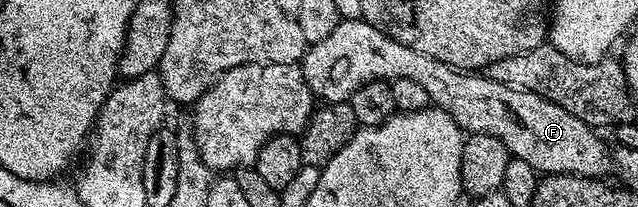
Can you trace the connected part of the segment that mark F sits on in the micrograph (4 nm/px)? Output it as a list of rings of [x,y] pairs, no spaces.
[[[362,17],[344,19],[324,40],[312,43],[299,65],[307,88],[322,103],[347,102],[363,84],[374,81],[391,84],[395,80],[415,80],[426,90],[430,103],[438,110],[446,110],[462,131],[503,140],[510,155],[527,160],[538,175],[578,174],[604,179],[611,170],[610,147],[605,147],[594,127],[579,120],[579,116],[571,116],[567,108],[559,108],[559,104],[535,92],[495,84],[484,73],[456,70],[435,60],[435,56],[423,56],[423,52],[415,52],[415,48],[407,48],[407,44],[379,32]]]

